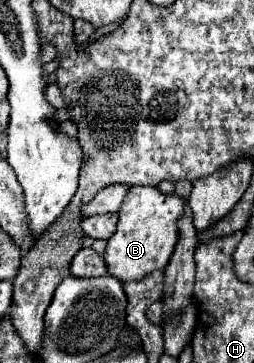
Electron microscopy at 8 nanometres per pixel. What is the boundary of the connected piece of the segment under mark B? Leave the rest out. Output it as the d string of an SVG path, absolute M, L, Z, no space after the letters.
M131 187L119 209L117 231L109 237L103 255L109 273L121 281L135 281L155 269L165 269L179 239L177 221L183 215L183 205L181 197L165 195L157 187Z

